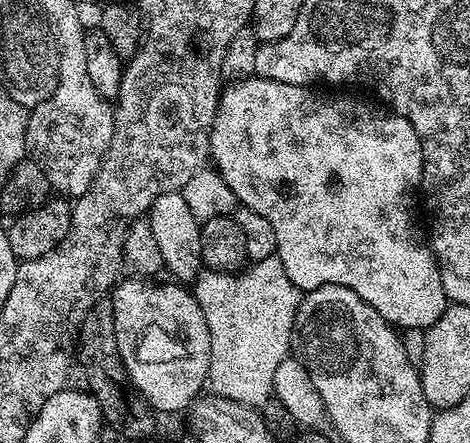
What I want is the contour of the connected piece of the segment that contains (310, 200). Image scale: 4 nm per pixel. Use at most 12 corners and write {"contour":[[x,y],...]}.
{"contour":[[343,93],[335,127],[243,127],[209,159],[300,292],[396,329],[449,304],[415,239],[417,129]]}

